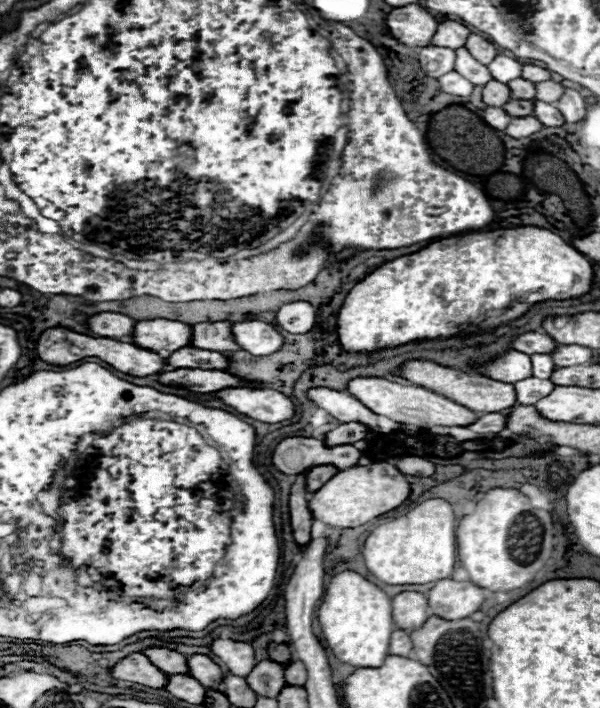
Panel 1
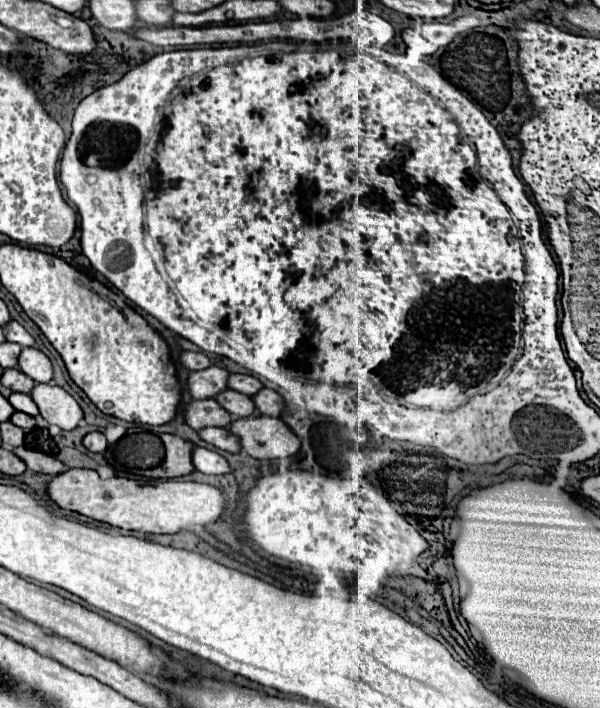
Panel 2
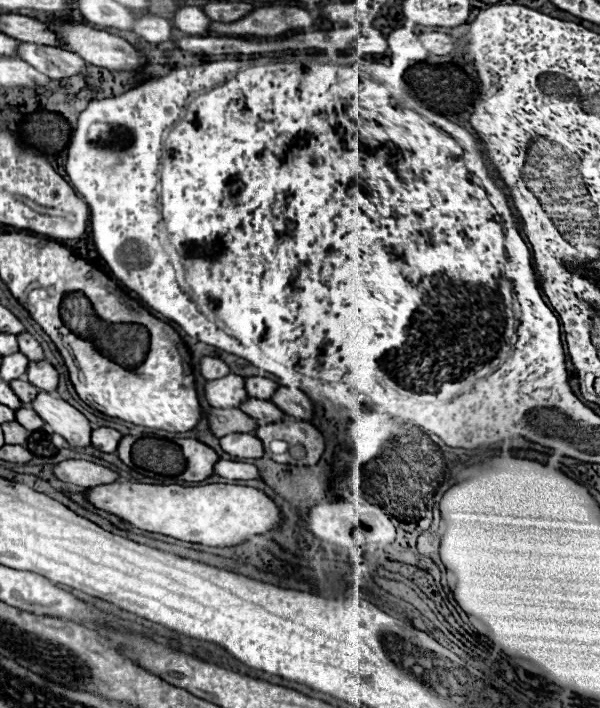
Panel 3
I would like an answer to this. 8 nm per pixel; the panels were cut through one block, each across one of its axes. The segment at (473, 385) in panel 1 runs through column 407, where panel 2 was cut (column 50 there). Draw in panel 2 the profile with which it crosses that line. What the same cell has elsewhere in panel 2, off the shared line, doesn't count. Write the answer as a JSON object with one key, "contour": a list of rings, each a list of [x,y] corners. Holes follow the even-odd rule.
{"contour":[[[22,348],[18,358],[18,370],[38,384],[46,384],[52,380],[52,364],[48,356],[44,356],[36,348]]]}

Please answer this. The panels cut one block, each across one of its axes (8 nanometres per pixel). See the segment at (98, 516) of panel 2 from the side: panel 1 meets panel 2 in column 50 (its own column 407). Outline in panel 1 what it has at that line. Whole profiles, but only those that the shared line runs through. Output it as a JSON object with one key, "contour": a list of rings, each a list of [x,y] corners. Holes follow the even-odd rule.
{"contour":[[[380,462],[380,464],[352,466],[340,470],[320,490],[316,490],[310,496],[308,506],[312,510],[314,520],[320,520],[336,528],[356,528],[374,520],[384,512],[398,508],[408,500],[408,496],[410,496],[410,484],[406,476],[396,466],[388,462]]]}

